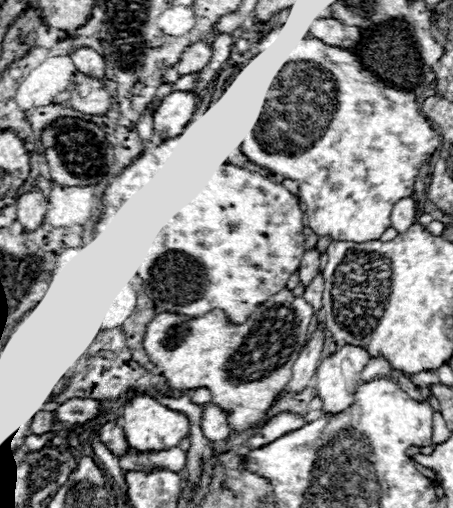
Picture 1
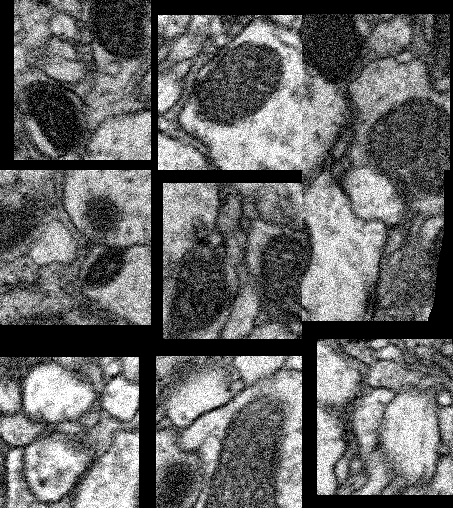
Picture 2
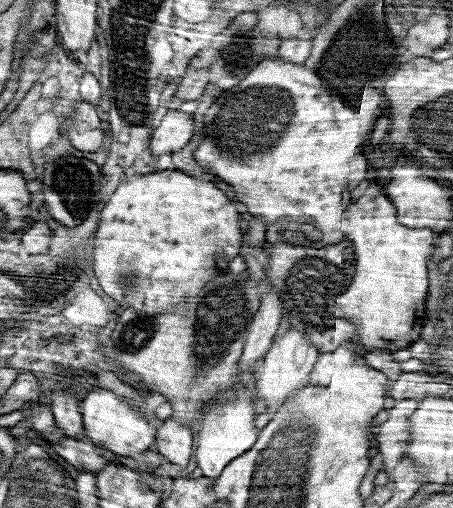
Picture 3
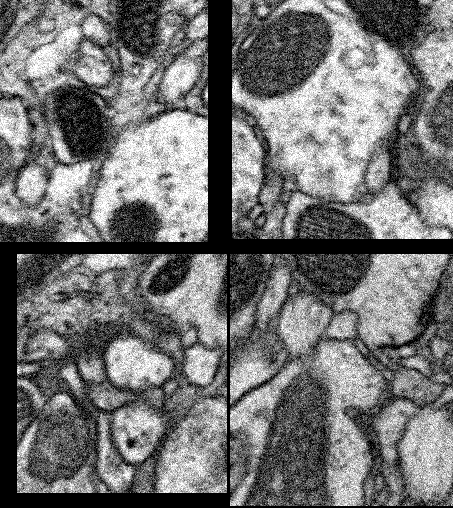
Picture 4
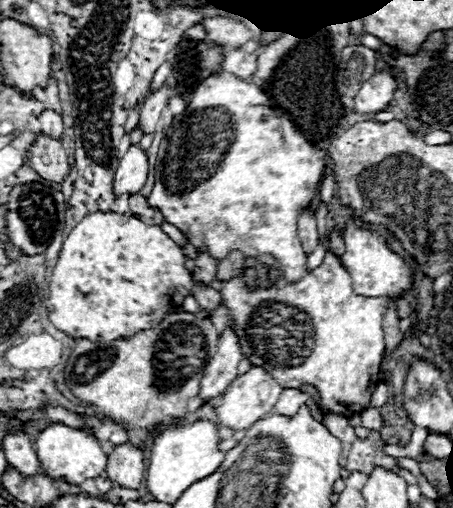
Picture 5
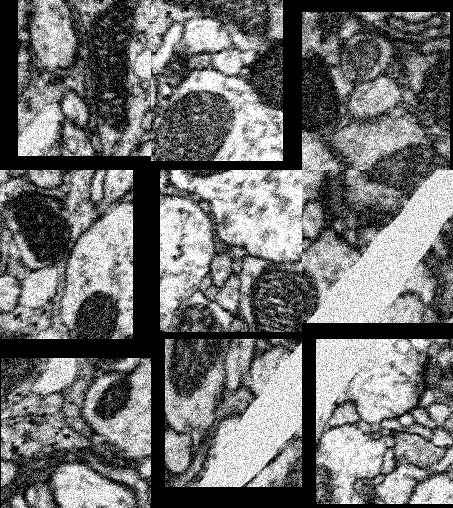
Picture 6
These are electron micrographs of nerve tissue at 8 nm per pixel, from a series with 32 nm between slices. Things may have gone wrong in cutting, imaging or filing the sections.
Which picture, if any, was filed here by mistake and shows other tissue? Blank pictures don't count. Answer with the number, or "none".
none

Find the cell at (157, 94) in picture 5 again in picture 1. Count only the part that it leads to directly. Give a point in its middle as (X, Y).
(197, 58)

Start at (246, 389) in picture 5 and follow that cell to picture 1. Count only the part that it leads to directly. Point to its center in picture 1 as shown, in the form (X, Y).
(337, 377)

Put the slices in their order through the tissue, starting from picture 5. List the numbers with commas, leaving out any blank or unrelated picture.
5, 3, 2, 4, 6, 1

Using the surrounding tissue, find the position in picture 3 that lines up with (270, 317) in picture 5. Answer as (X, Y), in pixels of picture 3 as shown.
(310, 273)

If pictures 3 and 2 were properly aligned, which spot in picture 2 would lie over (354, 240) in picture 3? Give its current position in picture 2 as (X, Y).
(307, 226)

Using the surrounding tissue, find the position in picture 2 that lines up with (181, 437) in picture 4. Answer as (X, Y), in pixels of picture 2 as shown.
(102, 475)

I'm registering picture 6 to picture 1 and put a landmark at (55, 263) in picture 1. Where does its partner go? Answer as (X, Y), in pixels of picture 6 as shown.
(41, 366)

